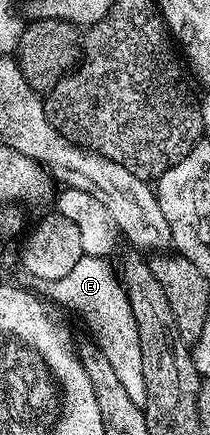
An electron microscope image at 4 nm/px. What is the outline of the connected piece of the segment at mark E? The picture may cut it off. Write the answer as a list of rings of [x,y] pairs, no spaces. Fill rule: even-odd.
[[[81,256],[75,267],[64,278],[48,285],[49,296],[61,304],[70,304],[89,319],[97,335],[99,351],[111,362],[111,370],[119,377],[123,390],[127,390],[131,402],[144,406],[147,402],[147,385],[143,383],[143,352],[139,350],[139,328],[135,326],[135,314],[127,302],[125,287],[116,267],[109,265],[104,256]]]

